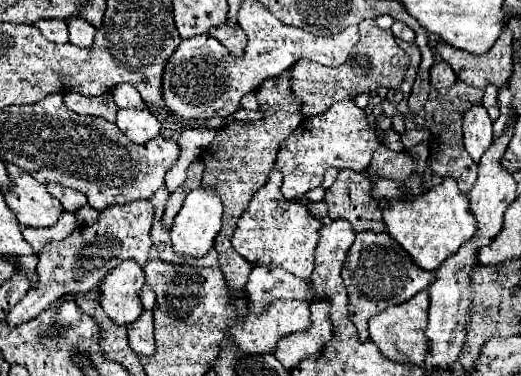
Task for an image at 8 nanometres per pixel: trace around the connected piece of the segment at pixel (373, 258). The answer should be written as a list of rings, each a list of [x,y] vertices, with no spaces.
[[[358,232],[342,266],[344,286],[348,290],[348,316],[358,330],[360,342],[368,340],[368,322],[382,310],[410,300],[420,290],[428,290],[436,272],[422,270],[386,232]]]

